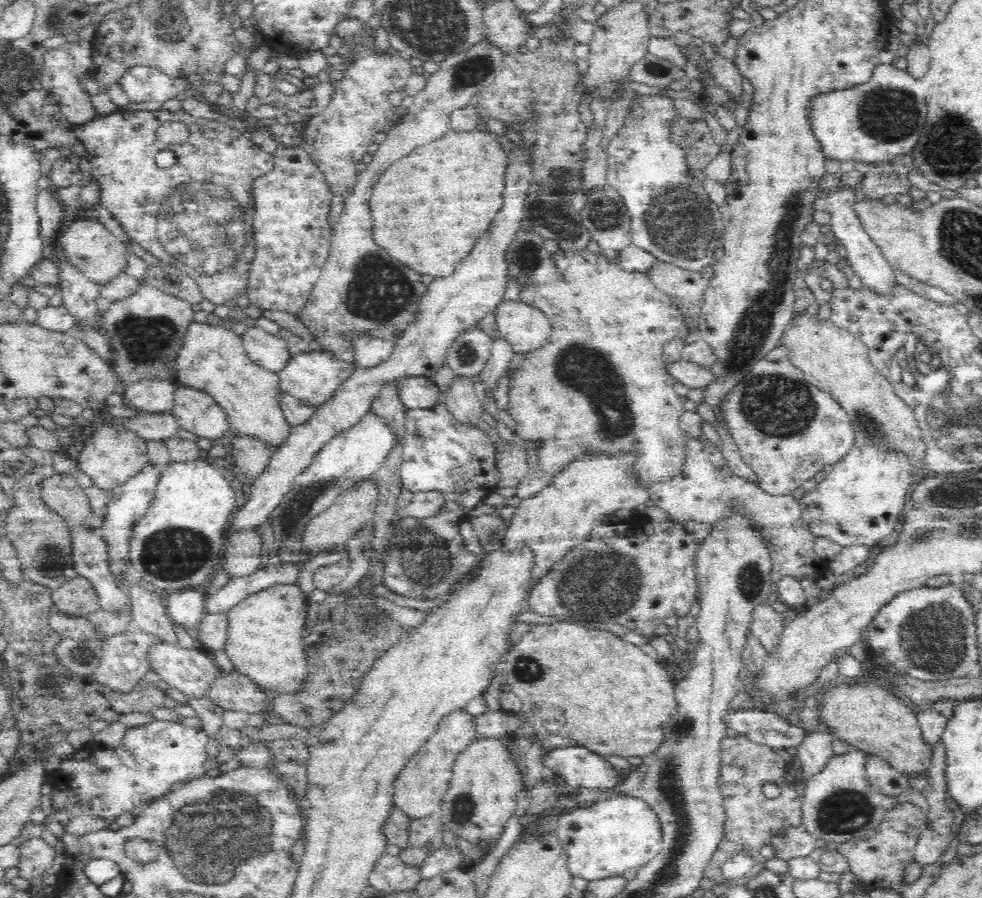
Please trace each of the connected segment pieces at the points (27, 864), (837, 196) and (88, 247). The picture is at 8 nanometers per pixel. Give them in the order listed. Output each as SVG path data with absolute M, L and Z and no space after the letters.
M41 837L30 838L19 846L21 854L16 866L19 870L19 877L27 881L32 878L43 876L46 870L52 868L56 851Z
M838 187L838 192L830 194L822 202L816 202L813 210L822 212L827 209L833 209L833 219L831 220L831 230L836 236L836 242L842 244L847 251L847 262L849 269L862 282L862 290L869 292L871 296L878 296L879 299L890 299L898 296L902 288L896 281L894 268L890 265L889 260L883 255L881 248L866 234L862 228L862 223L858 221L854 212L850 210L850 202L854 200L855 194L849 188Z
M99 220L74 221L57 240L66 251L70 263L76 265L81 274L100 286L117 278L127 266L126 245L112 234Z

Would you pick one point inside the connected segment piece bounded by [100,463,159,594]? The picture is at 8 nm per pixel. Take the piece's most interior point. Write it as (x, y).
(129, 502)

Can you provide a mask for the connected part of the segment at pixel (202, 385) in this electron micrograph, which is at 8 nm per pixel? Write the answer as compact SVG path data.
M192 321L179 352L170 358L170 370L176 383L207 392L228 413L234 435L261 438L271 446L279 446L291 430L278 407L276 390L278 375L250 360L232 329L220 325Z

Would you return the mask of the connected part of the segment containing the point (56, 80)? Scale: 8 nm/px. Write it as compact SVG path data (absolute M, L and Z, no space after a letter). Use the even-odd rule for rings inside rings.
M79 39L77 42L66 41L60 47L46 53L42 75L43 87L54 95L61 96L61 113L72 125L82 125L97 115L91 104L92 96L87 94L84 86L78 81L78 76L86 75L92 70L92 49L90 41Z

